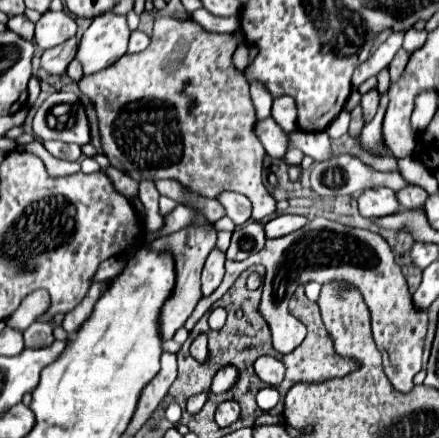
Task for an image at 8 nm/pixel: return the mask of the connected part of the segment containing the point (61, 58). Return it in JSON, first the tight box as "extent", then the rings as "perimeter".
{"extent":[42,37,78,75],"perimeter":[[[72,37],[56,47],[50,47],[44,51],[42,55],[42,69],[46,69],[48,73],[60,75],[66,71],[68,63],[76,57],[76,49],[78,49],[78,39]]]}

